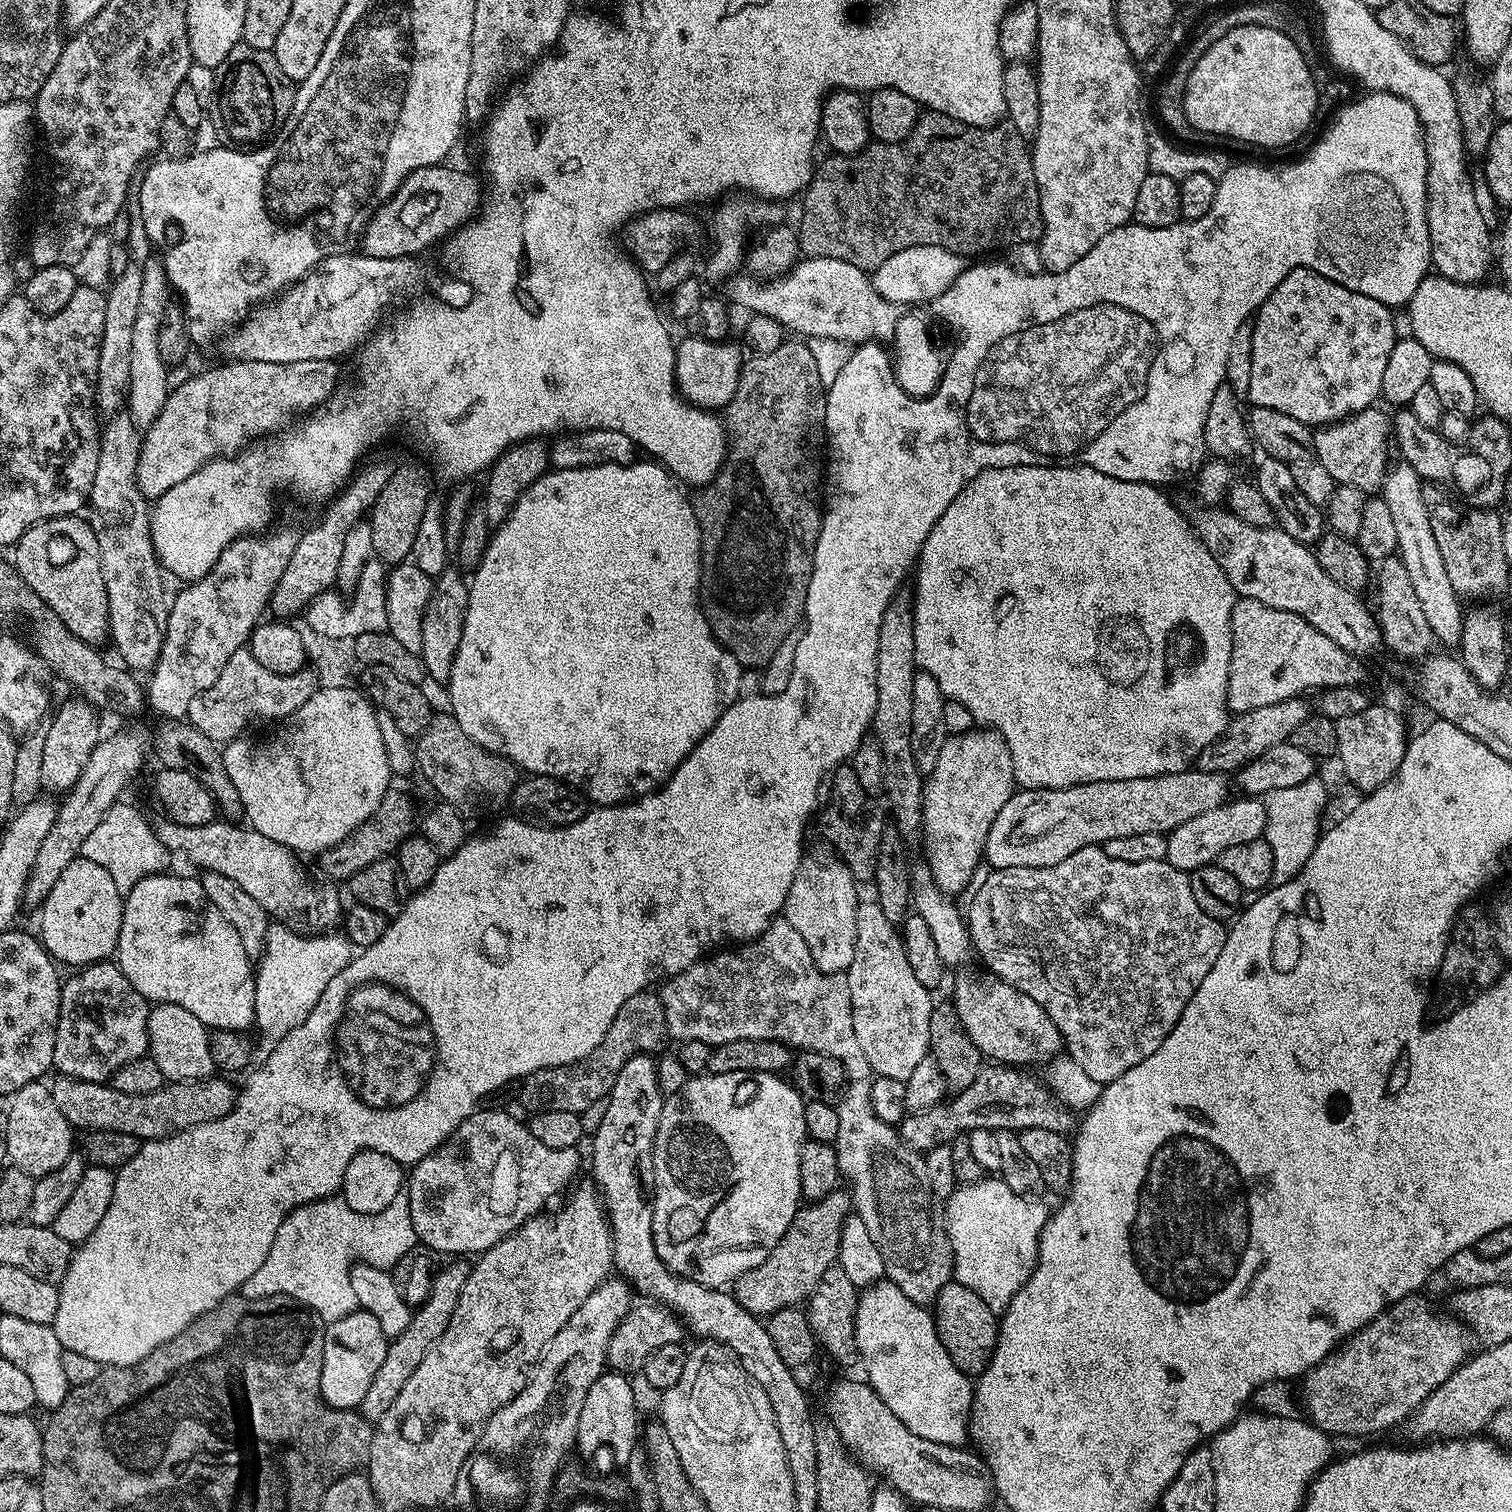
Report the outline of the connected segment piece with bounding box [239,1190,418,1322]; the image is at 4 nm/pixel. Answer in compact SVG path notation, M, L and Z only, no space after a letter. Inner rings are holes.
M400 1191L396 1198L380 1213L355 1213L346 1203L335 1199L311 1200L293 1212L287 1213L278 1226L278 1234L274 1234L274 1246L270 1246L270 1254L266 1254L266 1262L258 1266L258 1271L250 1274L240 1287L239 1295L246 1298L266 1298L267 1296L289 1296L299 1304L312 1309L321 1320L331 1322L338 1318L346 1318L346 1314L357 1311L354 1298L354 1286L350 1286L350 1274L346 1266L360 1261L375 1268L391 1270L411 1248L417 1247L416 1231L410 1218L410 1202L407 1191Z

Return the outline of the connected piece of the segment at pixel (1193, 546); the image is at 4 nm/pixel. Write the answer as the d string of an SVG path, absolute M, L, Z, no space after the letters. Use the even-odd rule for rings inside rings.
M1015 464L1012 468L986 468L965 486L962 494L958 498L954 498L954 502L950 502L950 506L946 506L946 514L942 514L942 518L938 518L934 530L930 530L930 534L922 546L918 567L914 572L916 592L914 591L912 602L916 663L923 671L929 672L934 677L945 698L954 702L962 702L962 706L966 706L966 710L970 710L970 714L974 714L977 725L995 728L999 732L1012 755L1014 778L1020 788L1069 788L1086 782L1106 782L1107 780L1150 778L1162 774L1174 774L1181 770L1191 769L1206 745L1214 743L1224 735L1224 730L1230 719L1228 713L1228 675L1230 674L1230 654L1232 653L1232 611L1238 597L1232 588L1232 583L1228 581L1226 574L1218 566L1218 562L1214 562L1210 550L1206 550L1203 542L1197 539L1196 532L1189 524L1187 516L1179 507L1175 508L1160 492L1163 491L1155 484L1139 484L1138 482L1110 478L1110 474L1102 474L1098 470L1086 467L1085 464L1069 464L1067 466ZM1183 624L1196 631L1196 636L1200 639L1200 657L1189 668L1178 669L1168 680L1167 674L1164 673L1164 667L1169 666L1170 656L1160 656L1160 652L1170 652L1170 648L1160 648L1160 644L1170 644L1173 639L1172 631L1182 627ZM1136 640L1144 640L1144 644L1148 644L1148 648L1152 648L1152 652L1148 652L1148 660L1144 660L1144 656L1140 656L1140 664L1144 664L1144 668L1140 668L1140 672L1144 672L1144 676L1140 676L1140 672L1136 672L1136 648L1140 648L1140 644L1136 644Z

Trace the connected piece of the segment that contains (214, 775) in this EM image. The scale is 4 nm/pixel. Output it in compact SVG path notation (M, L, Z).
M164 720L161 725L156 732L156 740L154 736L154 752L156 748L156 756L161 760L159 763L165 768L182 770L186 774L198 778L198 782L202 782L204 789L216 797L219 811L223 815L225 812L228 815L225 817L229 821L239 821L244 816L244 803L240 800L234 783L230 782L230 777L226 774L221 745L217 741L206 738L206 734L202 734L202 730L198 730L190 723Z

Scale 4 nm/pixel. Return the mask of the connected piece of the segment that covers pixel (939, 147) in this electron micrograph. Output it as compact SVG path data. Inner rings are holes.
M931 110L921 111L914 130L902 142L882 144L869 143L861 152L854 152L851 156L839 154L829 155L829 160L819 161L818 167L812 173L812 181L802 193L804 209L800 212L798 235L800 250L805 257L838 258L842 262L850 262L850 266L858 266L866 273L875 272L890 254L898 254L898 250L906 250L910 246L942 246L946 250L956 252L965 258L976 258L979 252L992 252L995 248L1011 249L1022 243L1039 241L1044 232L1044 219L1040 205L1040 187L1034 178L1032 169L1032 154L1029 141L1018 130L1007 122L992 125L991 128L970 126L966 122L958 122L958 118L950 118L941 112Z

